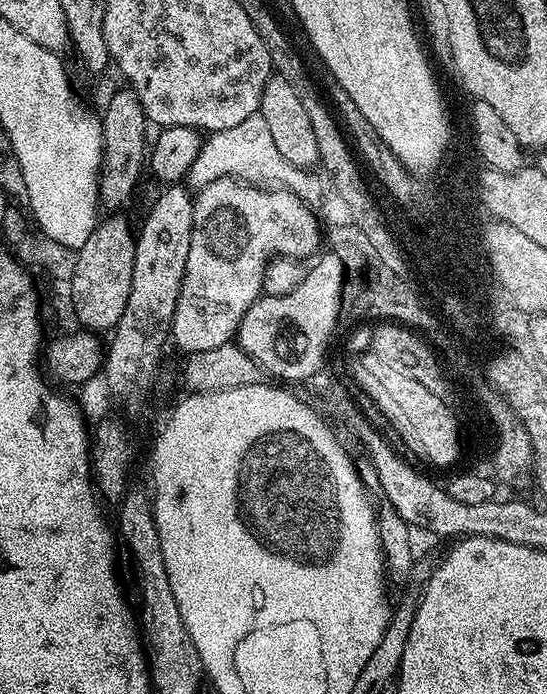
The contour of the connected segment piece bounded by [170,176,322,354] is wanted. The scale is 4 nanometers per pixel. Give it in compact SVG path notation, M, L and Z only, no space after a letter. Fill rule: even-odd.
M223 176L199 189L192 205L194 230L190 234L190 258L186 258L186 274L178 306L174 310L170 337L171 343L176 343L184 354L213 350L229 343L235 337L246 310L250 310L250 306L260 299L263 293L264 272L268 269L270 257L304 262L307 261L307 256L315 257L321 251L322 224L317 213L315 216L305 201L279 186L257 186Z

